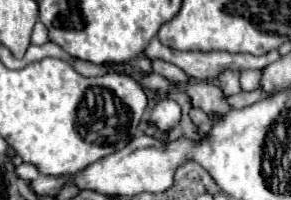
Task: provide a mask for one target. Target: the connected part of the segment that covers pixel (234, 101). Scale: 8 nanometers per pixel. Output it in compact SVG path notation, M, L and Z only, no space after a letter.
M259 89L251 91L251 93L241 91L241 93L237 93L237 95L231 95L231 97L227 99L227 103L229 103L229 107L231 107L231 109L243 109L243 107L247 107L247 105L257 103L261 97L263 97L263 95L261 95L261 91L259 91Z

